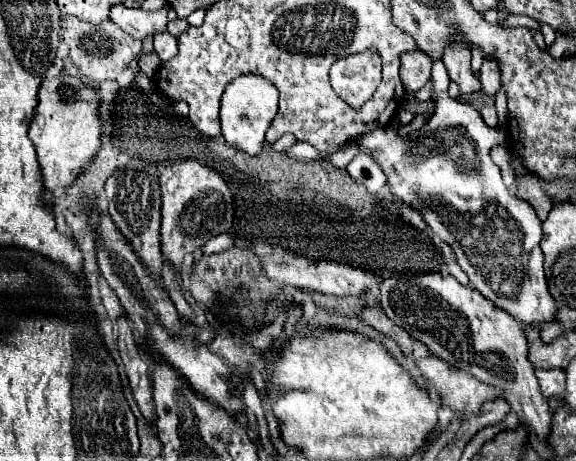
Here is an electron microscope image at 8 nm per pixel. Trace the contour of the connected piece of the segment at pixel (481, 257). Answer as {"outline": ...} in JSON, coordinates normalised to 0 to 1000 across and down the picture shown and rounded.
{"outline":[[[766,128],[752,132],[748,171],[755,184],[752,215],[759,215],[759,241],[745,258],[745,267],[731,284],[724,284],[724,293],[696,302],[689,297],[689,284],[682,275],[658,275],[634,289],[623,310],[651,328],[651,349],[665,362],[672,380],[672,410],[700,432],[707,445],[724,453],[738,471],[748,501],[783,531],[797,579],[811,592],[818,618],[839,644],[845,644],[856,662],[880,675],[908,705],[943,709],[946,701],[967,696],[967,657],[950,627],[943,592],[943,549],[936,540],[943,514],[939,479],[915,436],[901,432],[891,414],[877,406],[866,362],[849,341],[849,328],[856,319],[877,315],[880,275],[845,275],[828,236],[821,236],[814,223],[786,219],[776,206],[780,163]]]}

